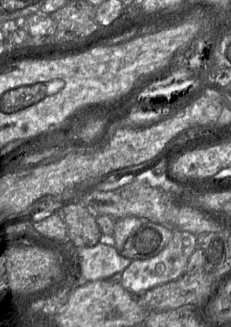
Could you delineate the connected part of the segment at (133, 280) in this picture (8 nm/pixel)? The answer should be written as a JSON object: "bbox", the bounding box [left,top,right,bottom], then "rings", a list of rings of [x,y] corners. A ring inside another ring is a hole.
{"bbox":[121,231,196,295],"rings":[[[173,231],[165,248],[156,256],[132,260],[121,274],[121,285],[133,295],[181,277],[189,257],[196,249],[196,236],[187,231]]]}

